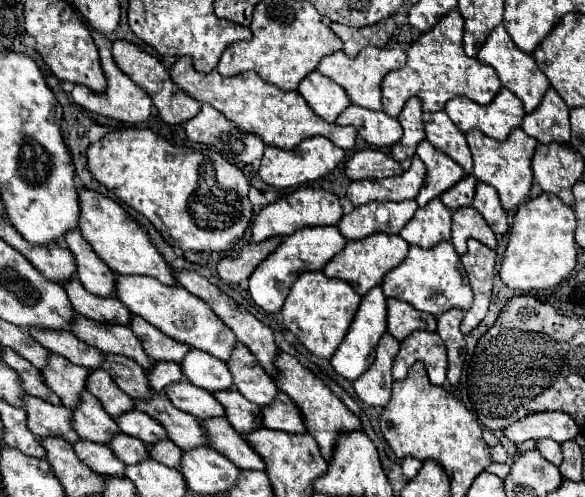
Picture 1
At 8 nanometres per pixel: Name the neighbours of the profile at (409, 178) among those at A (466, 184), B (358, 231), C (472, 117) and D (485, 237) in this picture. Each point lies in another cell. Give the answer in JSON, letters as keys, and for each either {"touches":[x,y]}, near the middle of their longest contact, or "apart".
{"A":"apart","B":{"touches":[384,201]},"C":"apart","D":"apart"}

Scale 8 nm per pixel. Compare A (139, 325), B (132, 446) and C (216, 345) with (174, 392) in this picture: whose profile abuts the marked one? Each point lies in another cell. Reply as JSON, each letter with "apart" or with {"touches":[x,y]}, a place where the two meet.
{"A":"apart","B":"apart","C":"apart"}

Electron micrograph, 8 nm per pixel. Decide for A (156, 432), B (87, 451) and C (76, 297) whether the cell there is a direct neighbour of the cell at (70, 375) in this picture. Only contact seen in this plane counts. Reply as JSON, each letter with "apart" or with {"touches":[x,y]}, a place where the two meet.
{"A":"apart","B":"apart","C":"apart"}

